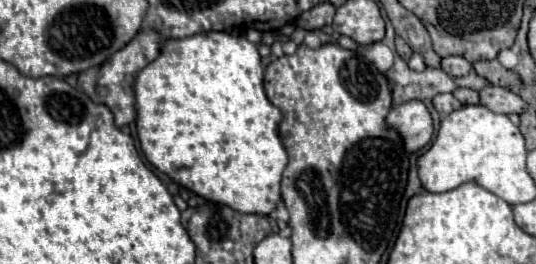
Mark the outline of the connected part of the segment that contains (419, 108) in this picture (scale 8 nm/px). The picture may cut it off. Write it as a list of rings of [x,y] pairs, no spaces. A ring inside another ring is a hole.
[[[419,100],[395,106],[387,114],[387,126],[399,132],[405,144],[405,152],[417,152],[429,144],[433,136],[433,120],[427,106]]]

